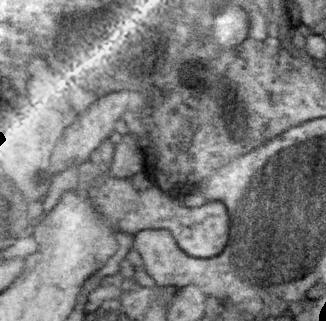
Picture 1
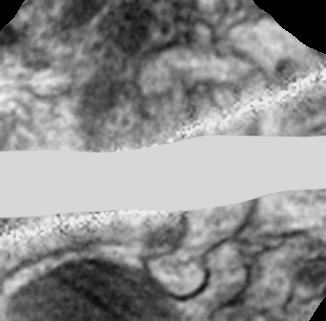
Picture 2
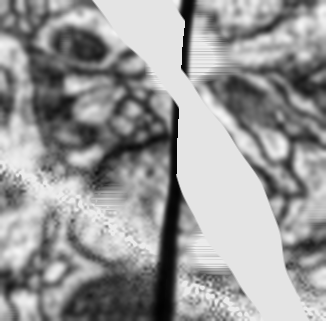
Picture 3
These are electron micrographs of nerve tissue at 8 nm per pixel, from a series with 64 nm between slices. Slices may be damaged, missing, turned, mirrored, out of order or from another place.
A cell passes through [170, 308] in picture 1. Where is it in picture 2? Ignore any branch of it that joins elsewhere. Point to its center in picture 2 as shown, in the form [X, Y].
[231, 319]

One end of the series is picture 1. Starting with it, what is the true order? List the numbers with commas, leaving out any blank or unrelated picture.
1, 2, 3

